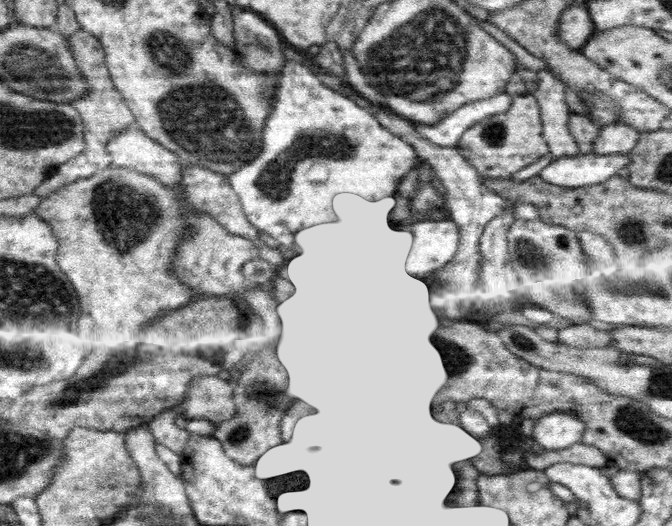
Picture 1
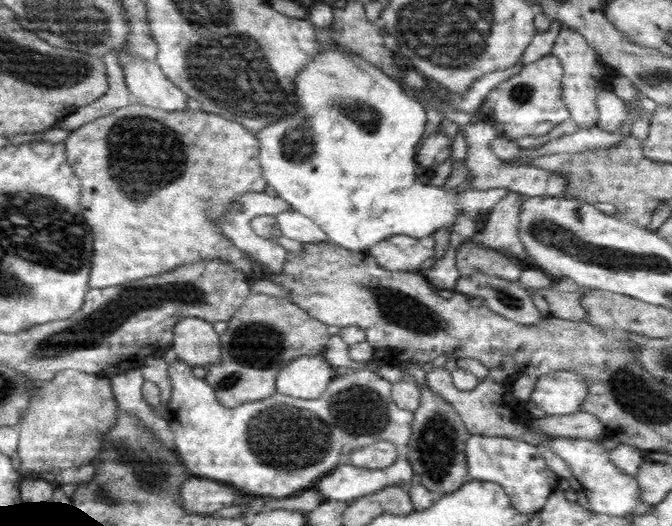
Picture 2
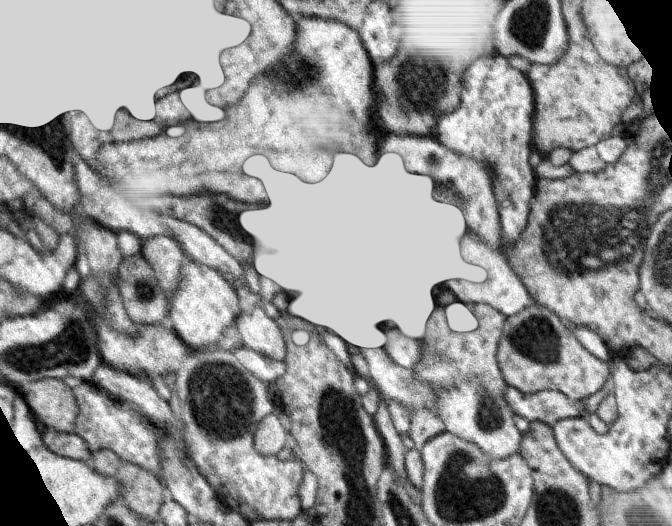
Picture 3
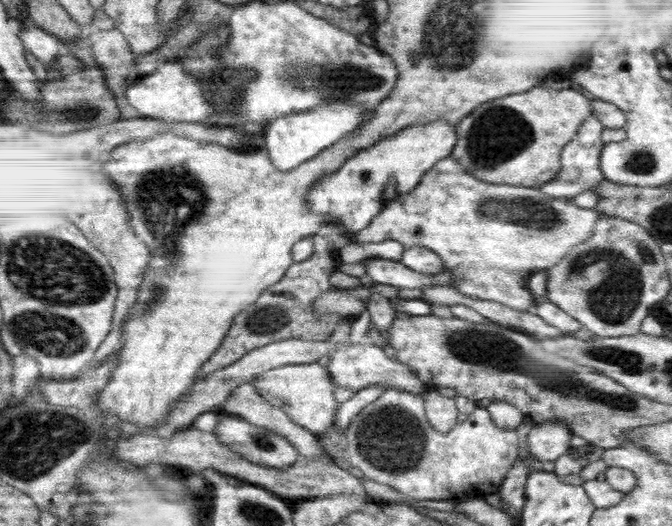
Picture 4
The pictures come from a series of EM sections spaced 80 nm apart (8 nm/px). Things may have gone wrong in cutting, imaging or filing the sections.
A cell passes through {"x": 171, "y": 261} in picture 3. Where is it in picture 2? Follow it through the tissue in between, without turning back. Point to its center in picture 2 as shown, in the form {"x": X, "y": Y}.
{"x": 195, "y": 342}

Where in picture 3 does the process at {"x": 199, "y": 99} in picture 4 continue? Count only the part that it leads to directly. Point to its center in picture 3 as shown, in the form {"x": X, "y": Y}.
{"x": 382, "y": 32}

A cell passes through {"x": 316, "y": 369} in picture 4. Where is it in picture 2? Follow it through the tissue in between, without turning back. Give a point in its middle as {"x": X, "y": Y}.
{"x": 310, "y": 377}

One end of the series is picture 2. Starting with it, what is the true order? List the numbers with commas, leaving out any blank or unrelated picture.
2, 1, 3, 4

